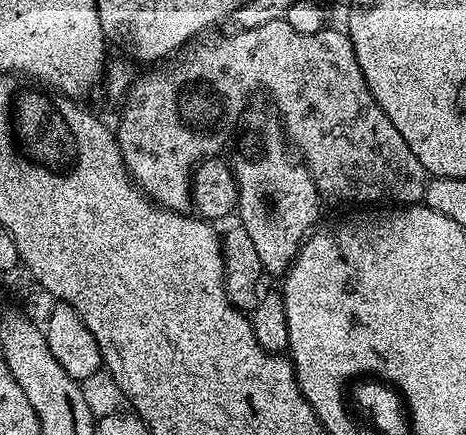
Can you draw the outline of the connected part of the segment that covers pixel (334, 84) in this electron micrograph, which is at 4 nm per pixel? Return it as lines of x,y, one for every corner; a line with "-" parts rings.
286,19
269,21
269,25
235,29
232,35
204,38
199,41
204,43
196,42
171,61
176,63
168,62
163,65
168,67
151,71
144,79
136,78
121,103
123,116
117,126
117,138
123,164
139,190
168,211
182,212
183,207
188,208
191,203
191,176
196,166
222,152
220,150
228,143
241,113
247,107
247,98
254,91
268,91
283,114
281,127
290,146
307,164
324,200
375,203
388,195
395,205
418,204
427,192
427,170
417,157
413,157
413,149
405,145
405,137
397,133
393,121
385,117
385,109
381,109
373,93
369,93
361,65
357,65
351,36
343,29
331,30
297,33

